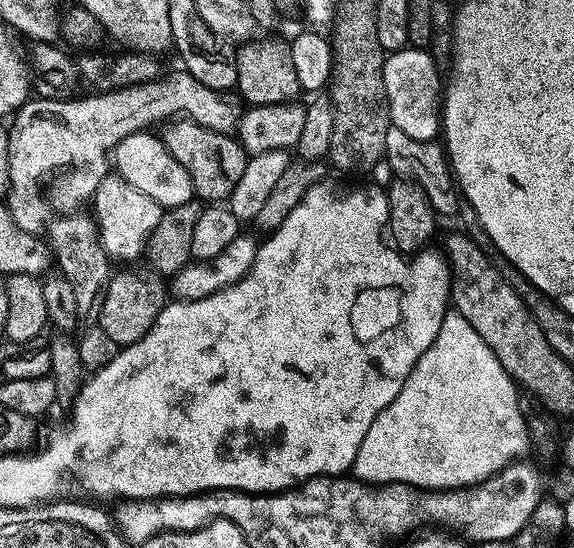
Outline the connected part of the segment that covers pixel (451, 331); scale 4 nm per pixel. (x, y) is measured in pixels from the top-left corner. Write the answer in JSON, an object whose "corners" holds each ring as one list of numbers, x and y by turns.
{"corners":[[448,310,440,321,433,343,421,353,405,385,401,385,401,393,397,393,397,397,377,413,373,425,369,425,369,433,365,433,357,449,354,478,370,485,408,483,410,487,431,493,482,483,500,467,522,456,522,451,529,447,524,411,518,408,521,395,515,390,515,380,507,374,493,349,485,345,481,333,477,333,459,311]]}

